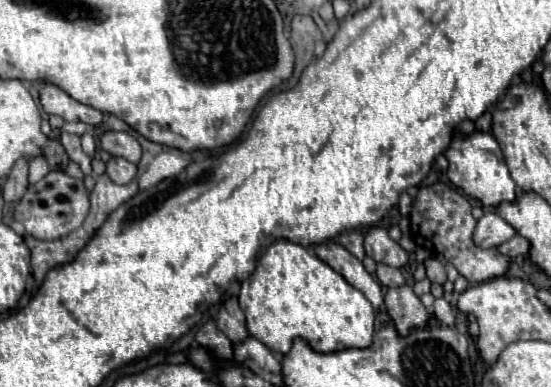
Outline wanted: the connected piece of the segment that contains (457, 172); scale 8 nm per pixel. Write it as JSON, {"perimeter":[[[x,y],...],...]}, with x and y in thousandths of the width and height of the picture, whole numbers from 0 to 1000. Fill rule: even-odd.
{"perimeter":[[[860,339],[853,349],[824,344],[813,385],[806,390],[813,411],[813,463],[820,478],[838,488],[846,504],[875,519],[878,535],[900,535],[911,519],[933,519],[936,478],[922,447],[915,401],[907,390],[897,349],[878,339]]]}

